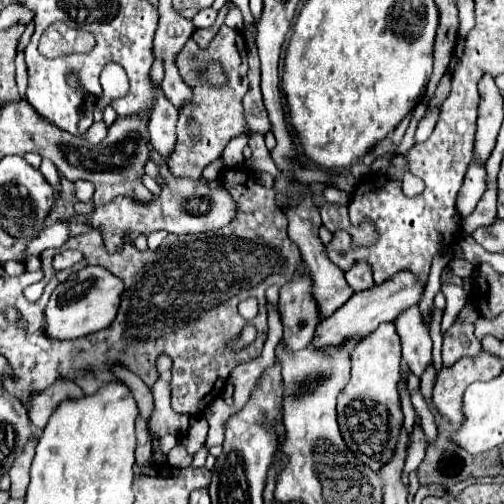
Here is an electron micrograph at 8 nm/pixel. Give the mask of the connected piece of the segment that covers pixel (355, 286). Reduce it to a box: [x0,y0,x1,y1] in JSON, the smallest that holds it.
[346,262,374,292]

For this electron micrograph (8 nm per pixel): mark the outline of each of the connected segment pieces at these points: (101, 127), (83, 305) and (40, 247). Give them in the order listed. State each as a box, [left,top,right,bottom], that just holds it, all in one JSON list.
[[86,122,108,144],[44,266,124,340],[26,220,70,256]]

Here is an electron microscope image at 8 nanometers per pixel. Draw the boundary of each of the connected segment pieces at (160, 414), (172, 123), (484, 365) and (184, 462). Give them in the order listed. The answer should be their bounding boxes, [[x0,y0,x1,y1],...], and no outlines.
[[148,356,190,438],[148,92,178,160],[432,352,502,426],[169,444,192,468]]

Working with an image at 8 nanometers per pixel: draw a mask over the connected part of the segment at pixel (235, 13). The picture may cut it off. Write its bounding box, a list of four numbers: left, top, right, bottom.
[224,4,242,30]

